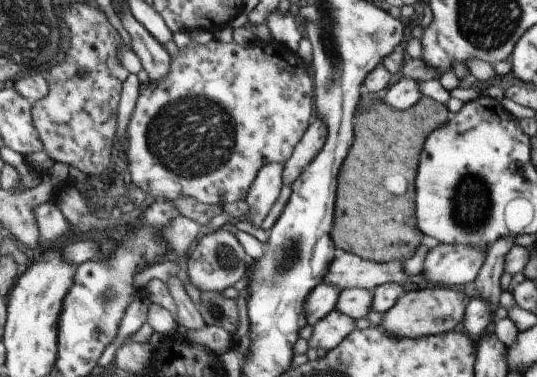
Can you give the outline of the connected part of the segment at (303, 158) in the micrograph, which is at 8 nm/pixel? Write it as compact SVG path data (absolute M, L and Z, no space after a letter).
M316 118L311 125L307 126L301 139L295 144L288 160L284 161L282 170L282 183L291 185L302 173L302 169L317 155L326 136L324 122Z

